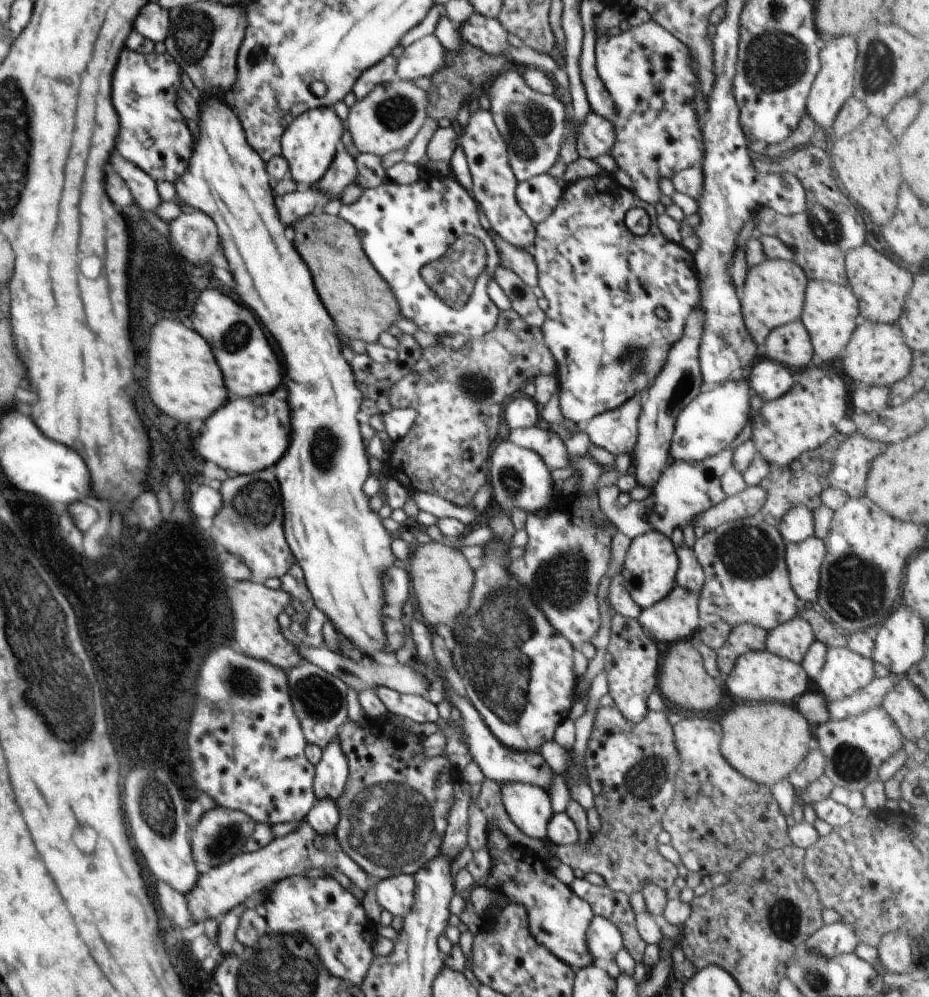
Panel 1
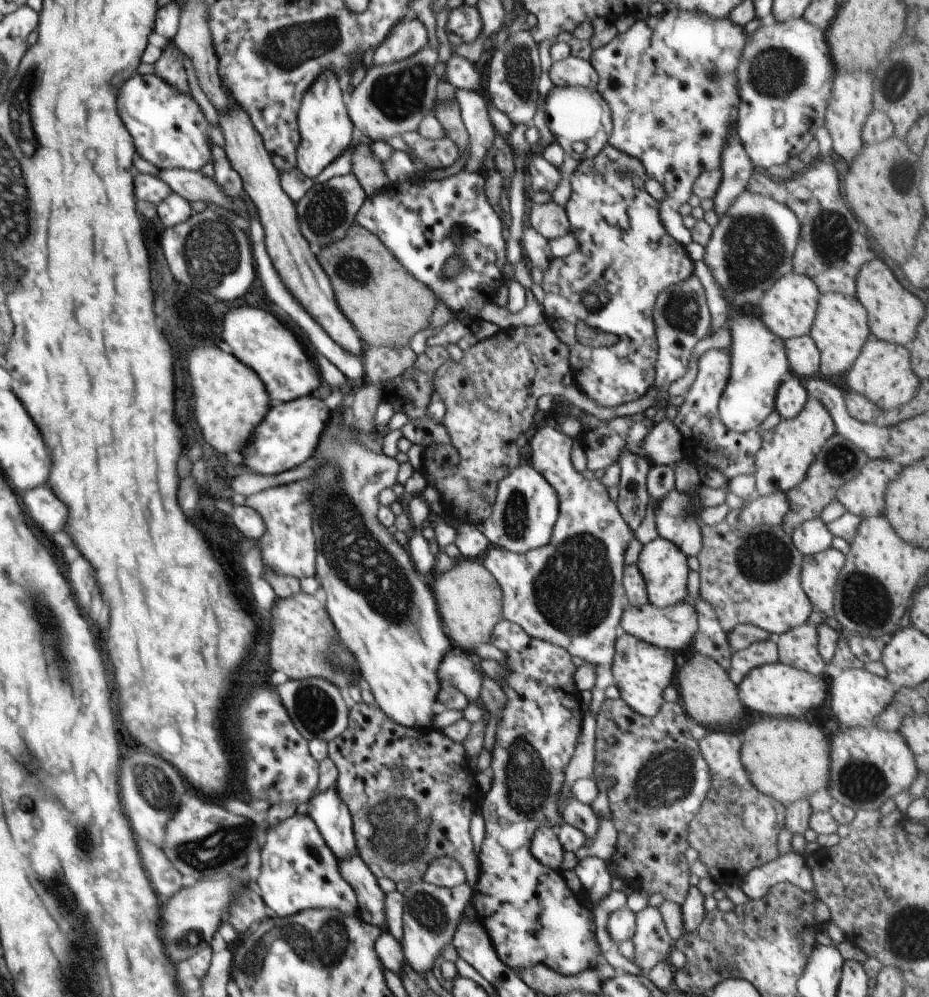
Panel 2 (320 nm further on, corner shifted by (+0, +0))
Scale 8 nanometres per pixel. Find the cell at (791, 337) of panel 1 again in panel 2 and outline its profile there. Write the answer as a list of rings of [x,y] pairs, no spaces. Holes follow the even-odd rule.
[[[810,335],[786,339],[785,349],[792,374],[802,378],[822,377],[820,351]]]

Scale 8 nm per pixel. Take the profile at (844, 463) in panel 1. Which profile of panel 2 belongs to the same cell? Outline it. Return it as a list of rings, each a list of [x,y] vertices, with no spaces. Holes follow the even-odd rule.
[[[870,459],[864,468],[858,473],[855,479],[842,485],[834,500],[841,502],[848,513],[862,517],[884,516],[886,510],[885,494],[889,484],[899,477],[902,472],[902,466],[890,462],[886,459]]]

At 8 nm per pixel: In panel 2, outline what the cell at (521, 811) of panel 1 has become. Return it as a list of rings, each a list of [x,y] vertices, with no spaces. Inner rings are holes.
[[[537,828],[531,842],[531,853],[552,871],[562,871],[564,849],[558,840],[556,828]]]

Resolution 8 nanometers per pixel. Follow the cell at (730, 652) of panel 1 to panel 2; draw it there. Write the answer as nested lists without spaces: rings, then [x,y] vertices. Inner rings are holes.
[[[771,638],[734,652],[728,674],[732,682],[738,686],[753,669],[778,662],[780,660],[777,643]]]

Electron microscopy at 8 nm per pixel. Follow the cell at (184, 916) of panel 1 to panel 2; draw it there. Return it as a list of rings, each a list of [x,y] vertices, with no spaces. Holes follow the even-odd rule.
[[[137,838],[137,847],[143,867],[155,892],[169,898],[176,894],[182,888],[182,875],[168,860],[162,848],[142,838]]]

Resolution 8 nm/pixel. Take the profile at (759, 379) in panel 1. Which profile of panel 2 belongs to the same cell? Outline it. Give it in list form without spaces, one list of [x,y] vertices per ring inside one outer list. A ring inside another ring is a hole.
[[[790,374],[779,386],[775,408],[782,419],[793,419],[802,412],[809,398],[810,395],[800,380]]]

